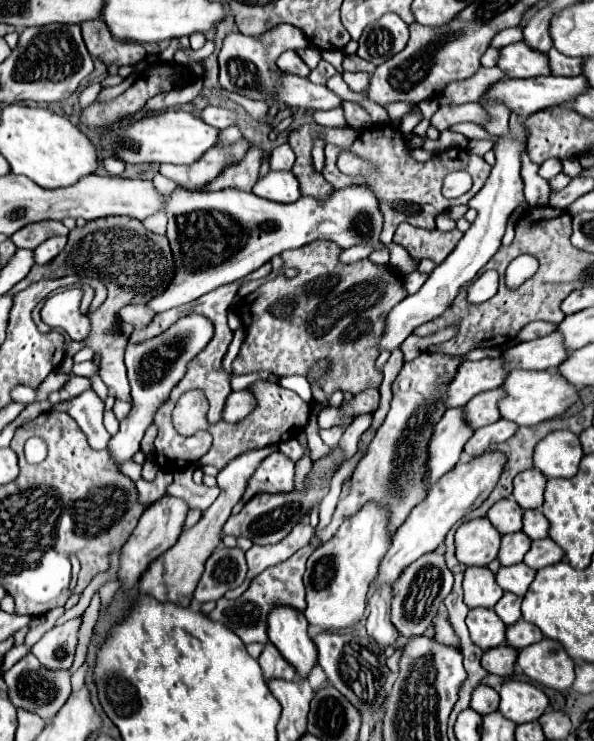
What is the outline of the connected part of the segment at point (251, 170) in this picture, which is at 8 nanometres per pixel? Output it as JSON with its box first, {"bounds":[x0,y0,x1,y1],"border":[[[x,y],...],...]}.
{"bounds":[202,145,264,191],"border":[[[250,145],[246,155],[236,161],[234,165],[226,167],[216,179],[212,179],[208,185],[202,187],[202,191],[220,191],[224,187],[236,187],[240,191],[252,191],[262,165],[264,151],[258,145]]]}

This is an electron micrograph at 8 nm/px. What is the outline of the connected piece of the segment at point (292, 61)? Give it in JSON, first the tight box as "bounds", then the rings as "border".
{"bounds":[276,51,310,77],"border":[[[288,51],[288,53],[282,53],[276,61],[276,65],[286,71],[286,73],[292,73],[292,75],[300,75],[300,77],[306,77],[310,73],[308,66],[298,55],[296,51]]]}

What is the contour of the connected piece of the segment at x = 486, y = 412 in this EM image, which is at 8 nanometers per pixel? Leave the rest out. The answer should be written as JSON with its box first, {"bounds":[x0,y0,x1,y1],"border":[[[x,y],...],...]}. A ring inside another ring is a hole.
{"bounds":[464,389,504,429],"border":[[[492,389],[492,391],[484,391],[480,395],[476,395],[474,399],[470,399],[464,407],[464,421],[470,429],[480,429],[484,425],[490,425],[494,421],[500,419],[498,413],[498,401],[504,395],[502,389]]]}

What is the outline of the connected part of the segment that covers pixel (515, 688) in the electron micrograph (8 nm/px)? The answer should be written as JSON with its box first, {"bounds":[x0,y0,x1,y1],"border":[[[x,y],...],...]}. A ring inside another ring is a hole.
{"bounds":[498,681,548,723],"border":[[[506,681],[500,689],[498,711],[514,723],[536,721],[548,709],[548,697],[536,685],[524,681]]]}

